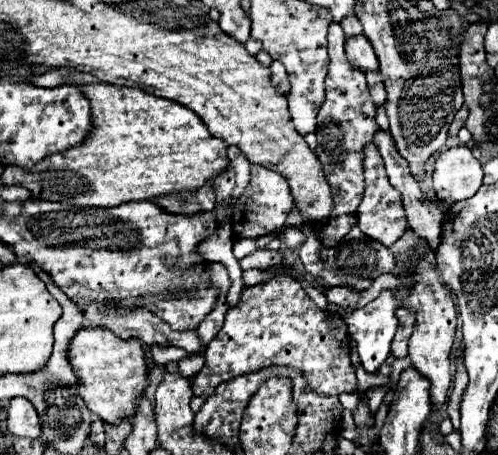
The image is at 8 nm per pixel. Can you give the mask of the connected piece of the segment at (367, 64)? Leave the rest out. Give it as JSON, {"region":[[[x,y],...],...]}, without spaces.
{"region":[[[354,36],[346,40],[346,58],[362,72],[378,72],[378,58],[366,36]]]}

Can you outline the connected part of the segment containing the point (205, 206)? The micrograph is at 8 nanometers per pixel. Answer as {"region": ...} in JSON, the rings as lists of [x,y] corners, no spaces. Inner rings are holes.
{"region":[[[212,182],[204,184],[198,190],[198,204],[202,206],[202,210],[212,210],[214,208],[214,192],[212,192]]]}

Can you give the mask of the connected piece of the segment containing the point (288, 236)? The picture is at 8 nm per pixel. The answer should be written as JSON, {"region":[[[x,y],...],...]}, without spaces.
{"region":[[[286,226],[282,231],[284,237],[284,248],[294,250],[298,244],[304,242],[304,234],[296,226]]]}

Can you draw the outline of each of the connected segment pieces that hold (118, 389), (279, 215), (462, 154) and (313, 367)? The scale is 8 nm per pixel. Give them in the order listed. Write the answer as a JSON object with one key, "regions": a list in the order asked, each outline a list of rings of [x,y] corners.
{"regions":[[[[80,328],[68,344],[68,362],[78,378],[76,390],[90,412],[108,424],[118,424],[124,416],[134,414],[136,400],[148,384],[148,368],[138,338],[122,340],[106,328]]],[[[254,164],[250,166],[250,170],[252,170],[250,184],[244,190],[244,194],[236,200],[234,214],[232,214],[232,230],[234,230],[234,236],[240,236],[240,238],[254,238],[254,236],[280,230],[285,225],[290,208],[294,206],[290,186],[286,178],[282,178],[282,174],[268,170],[264,166],[254,166]]],[[[456,146],[450,150],[444,150],[436,162],[434,162],[434,192],[444,202],[458,202],[474,196],[482,184],[482,164],[472,156],[468,146]]],[[[278,274],[262,284],[242,288],[238,306],[226,312],[224,326],[206,346],[206,362],[196,374],[192,390],[196,396],[206,400],[220,382],[238,374],[270,366],[288,366],[300,368],[306,384],[316,394],[340,396],[344,392],[356,392],[358,380],[348,350],[348,330],[344,318],[318,308],[290,274]]]]}

